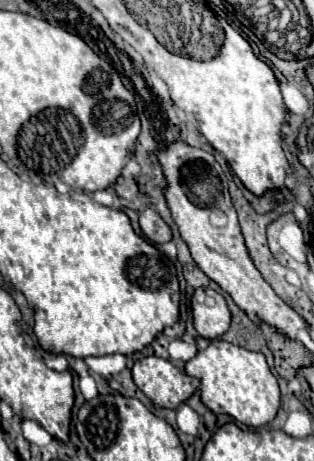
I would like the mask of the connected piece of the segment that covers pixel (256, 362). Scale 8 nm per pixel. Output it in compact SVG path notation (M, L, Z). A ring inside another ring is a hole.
M214 340L186 362L186 374L200 380L200 398L214 414L228 414L246 426L266 426L280 408L278 380L270 372L262 352L252 352L236 344Z

